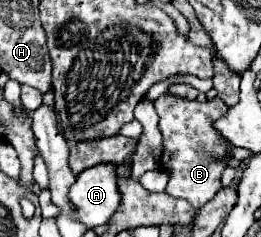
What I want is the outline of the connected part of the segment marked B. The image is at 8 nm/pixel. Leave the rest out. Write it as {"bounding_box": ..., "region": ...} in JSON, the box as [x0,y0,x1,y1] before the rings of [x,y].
{"bounding_box":[155,94,233,208],"region":[[[163,94],[155,100],[155,110],[159,114],[159,130],[163,136],[161,166],[169,174],[167,192],[177,198],[185,198],[195,208],[201,208],[215,192],[221,188],[221,174],[233,160],[229,142],[215,130],[215,120],[227,114],[229,106],[221,98],[207,102],[187,100],[181,96]]]}

